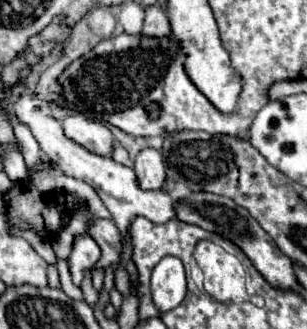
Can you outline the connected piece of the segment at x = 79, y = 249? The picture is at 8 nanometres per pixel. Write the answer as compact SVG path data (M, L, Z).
M89 235L75 237L73 253L69 255L67 265L69 265L69 271L71 271L73 283L77 287L81 287L85 271L93 269L93 265L99 261L99 257L101 257L101 249L99 249L99 245L95 243L93 237L89 237Z

